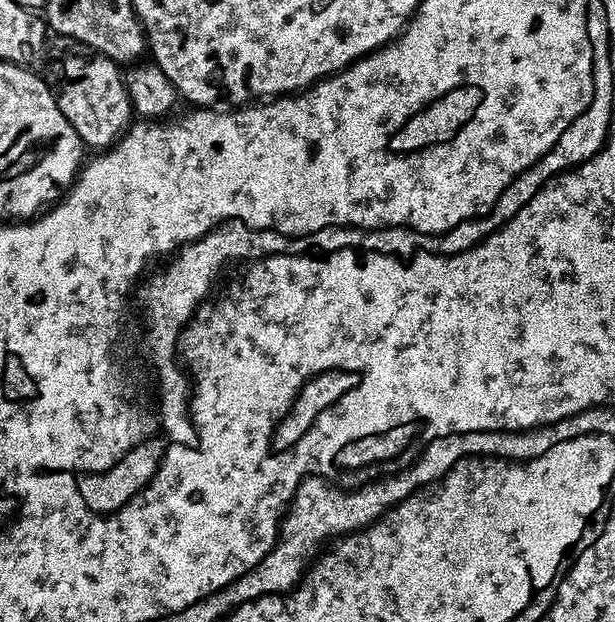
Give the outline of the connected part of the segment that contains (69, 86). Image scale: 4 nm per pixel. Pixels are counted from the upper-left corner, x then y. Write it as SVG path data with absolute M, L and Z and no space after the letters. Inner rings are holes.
M70 43L57 56L53 73L47 83L57 98L57 105L71 122L75 134L79 134L82 145L89 144L93 150L108 150L125 135L125 129L134 119L135 113L125 89L122 69L111 58L99 54L85 44Z

